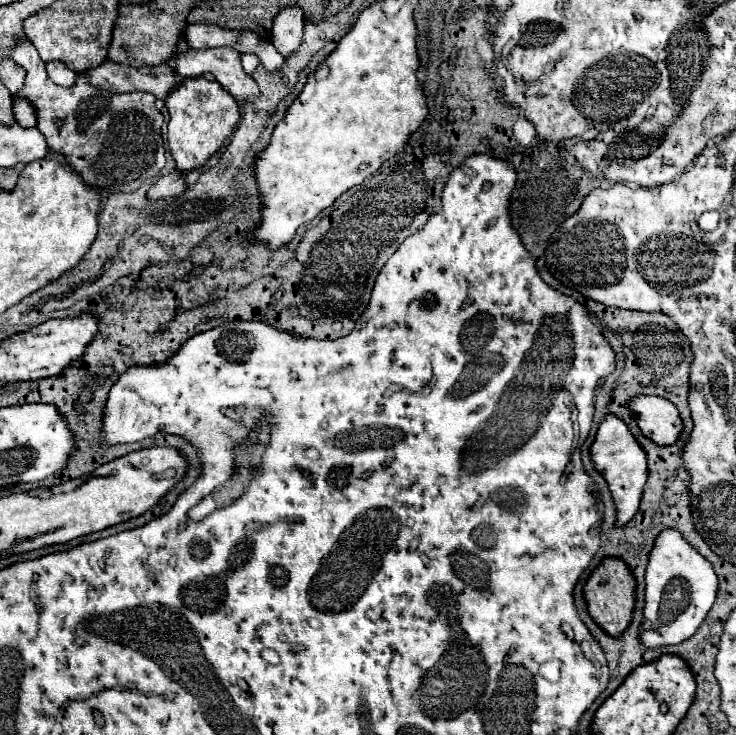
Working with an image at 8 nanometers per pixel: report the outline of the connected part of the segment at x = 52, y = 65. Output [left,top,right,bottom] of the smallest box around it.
[48,62,76,86]

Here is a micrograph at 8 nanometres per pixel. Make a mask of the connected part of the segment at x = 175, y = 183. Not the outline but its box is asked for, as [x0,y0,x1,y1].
[148,172,186,200]

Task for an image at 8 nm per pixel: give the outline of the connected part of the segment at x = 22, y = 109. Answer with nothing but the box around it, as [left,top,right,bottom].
[14,100,36,128]

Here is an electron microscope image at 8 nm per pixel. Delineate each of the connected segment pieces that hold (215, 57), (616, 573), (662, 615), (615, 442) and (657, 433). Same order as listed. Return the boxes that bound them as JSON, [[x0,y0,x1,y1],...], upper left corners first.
[[172,46,260,102],[584,558,636,636],[640,528,718,648],[590,414,648,524],[630,396,684,446]]

